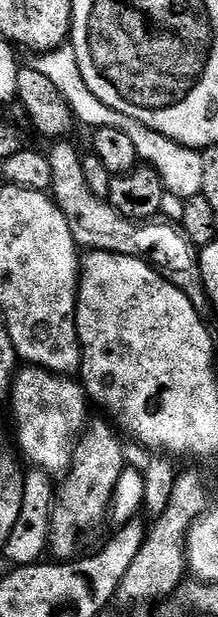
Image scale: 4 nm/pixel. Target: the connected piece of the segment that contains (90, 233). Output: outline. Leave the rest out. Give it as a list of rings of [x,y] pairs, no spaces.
[[[66,139],[57,140],[53,144],[55,146],[48,151],[53,181],[50,193],[56,205],[66,215],[66,221],[70,226],[71,234],[75,236],[77,246],[88,251],[104,250],[107,253],[140,257],[154,269],[172,277],[190,272],[193,274],[198,261],[187,237],[173,224],[162,221],[144,223],[136,227],[135,222],[124,218],[107,200],[94,195],[84,176],[81,152],[78,153],[77,149],[68,142],[70,141]]]

